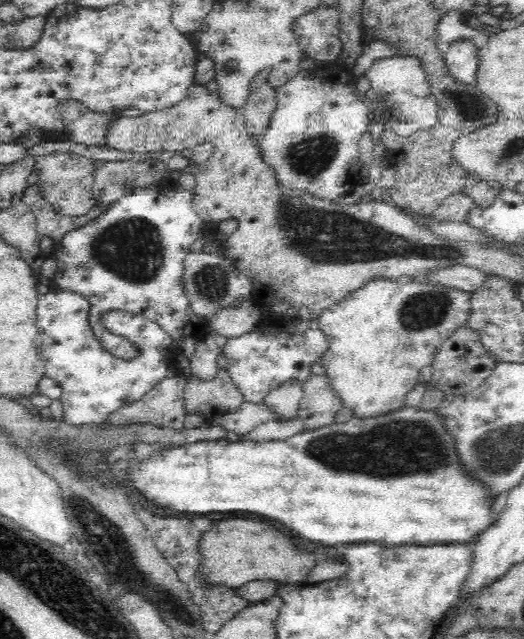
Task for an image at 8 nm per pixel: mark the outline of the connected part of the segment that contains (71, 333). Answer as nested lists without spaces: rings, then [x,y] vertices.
[[[51,282],[50,291],[38,295],[36,323],[45,376],[60,382],[62,395],[59,400],[64,408],[62,420],[70,425],[104,424],[108,415],[140,399],[154,384],[170,375],[170,363],[180,355],[176,351],[177,341],[155,321],[124,312],[111,312],[102,316],[102,322],[114,334],[129,339],[137,351],[127,360],[113,356],[102,347],[90,327],[88,316],[92,307],[89,299],[78,292],[57,287],[54,282]]]

